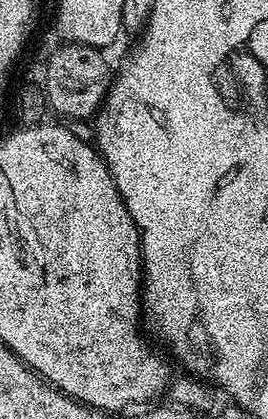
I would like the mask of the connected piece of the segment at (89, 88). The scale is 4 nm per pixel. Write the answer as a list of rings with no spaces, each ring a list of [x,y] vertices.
[[[68,42],[59,53],[49,56],[45,67],[43,88],[48,106],[69,119],[92,120],[100,111],[109,91],[111,67],[105,60],[106,52],[82,43]]]

